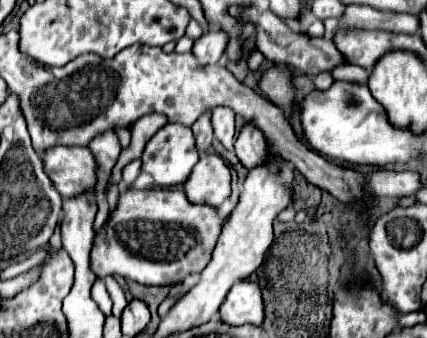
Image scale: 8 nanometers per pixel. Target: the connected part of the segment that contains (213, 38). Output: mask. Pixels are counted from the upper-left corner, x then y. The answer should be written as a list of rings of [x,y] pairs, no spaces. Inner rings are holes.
[[[208,31],[194,41],[192,55],[200,65],[214,65],[224,57],[224,35],[220,31]]]

